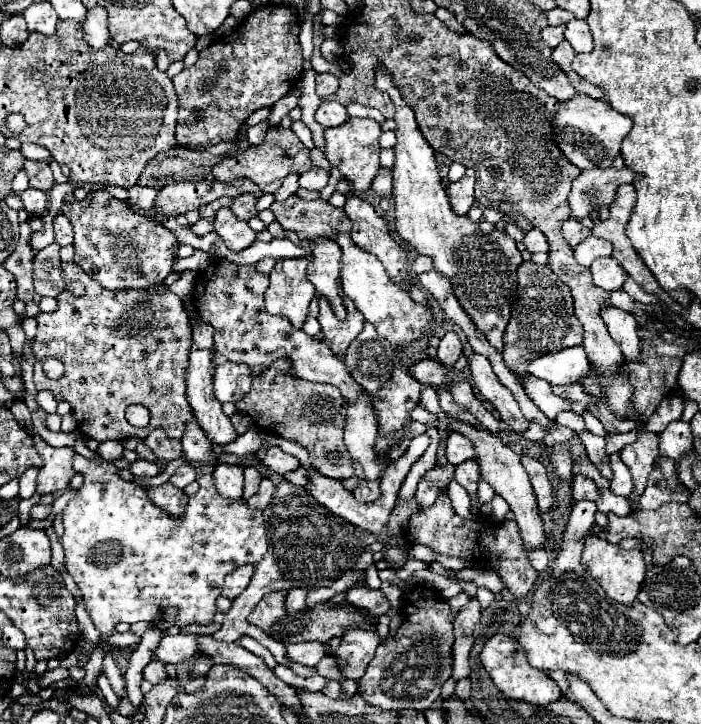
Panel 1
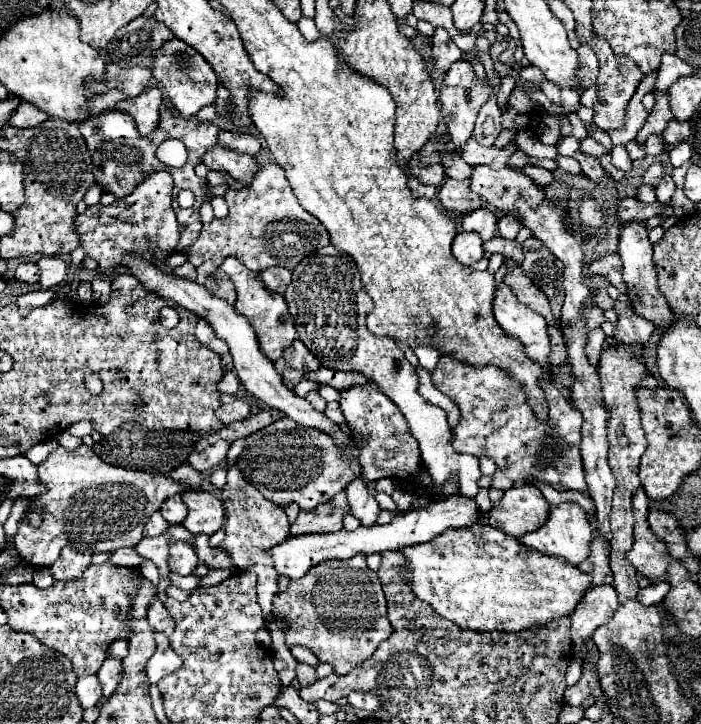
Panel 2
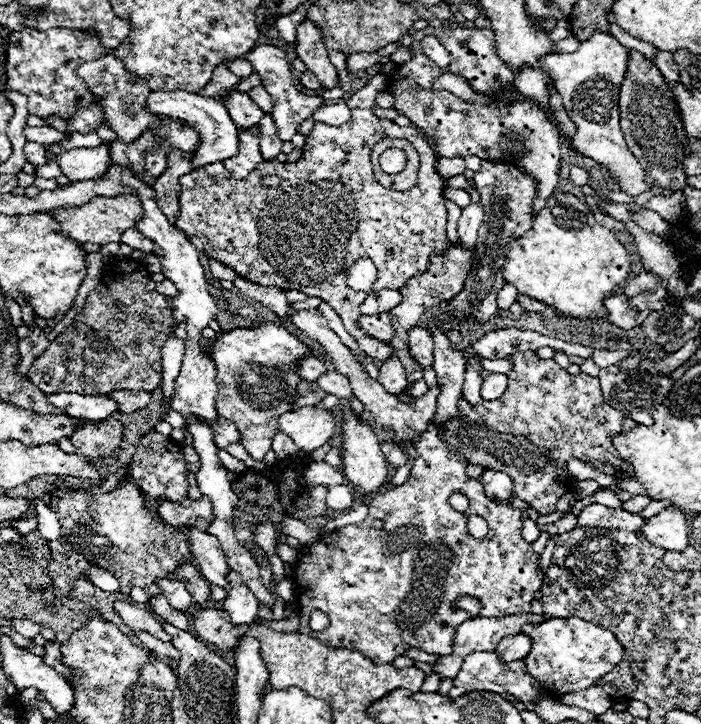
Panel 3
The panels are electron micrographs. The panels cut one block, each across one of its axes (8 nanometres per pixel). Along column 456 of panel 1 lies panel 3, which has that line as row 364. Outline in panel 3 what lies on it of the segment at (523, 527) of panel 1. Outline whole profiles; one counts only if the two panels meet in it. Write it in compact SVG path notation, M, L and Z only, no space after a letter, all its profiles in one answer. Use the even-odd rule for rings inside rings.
M412 328L408 332L408 346L414 360L418 360L422 366L432 366L434 362L434 344L432 336L424 328Z

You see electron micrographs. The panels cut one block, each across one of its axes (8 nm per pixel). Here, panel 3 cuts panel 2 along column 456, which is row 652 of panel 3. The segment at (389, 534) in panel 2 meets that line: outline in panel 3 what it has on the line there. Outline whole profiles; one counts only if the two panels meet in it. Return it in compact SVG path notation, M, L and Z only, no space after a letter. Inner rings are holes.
M516 634L516 636L506 636L500 640L498 648L496 648L496 654L502 662L512 662L512 660L522 660L528 656L532 648L532 642L526 634Z

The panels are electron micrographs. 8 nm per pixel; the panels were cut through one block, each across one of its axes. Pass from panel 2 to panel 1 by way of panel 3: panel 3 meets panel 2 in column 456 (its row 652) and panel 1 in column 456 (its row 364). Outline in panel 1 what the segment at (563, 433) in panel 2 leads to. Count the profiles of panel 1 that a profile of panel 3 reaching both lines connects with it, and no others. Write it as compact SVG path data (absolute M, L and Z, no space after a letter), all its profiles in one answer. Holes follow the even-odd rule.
M452 432L446 440L446 458L450 464L458 466L470 458L476 458L476 450L466 436L462 436L460 432Z

